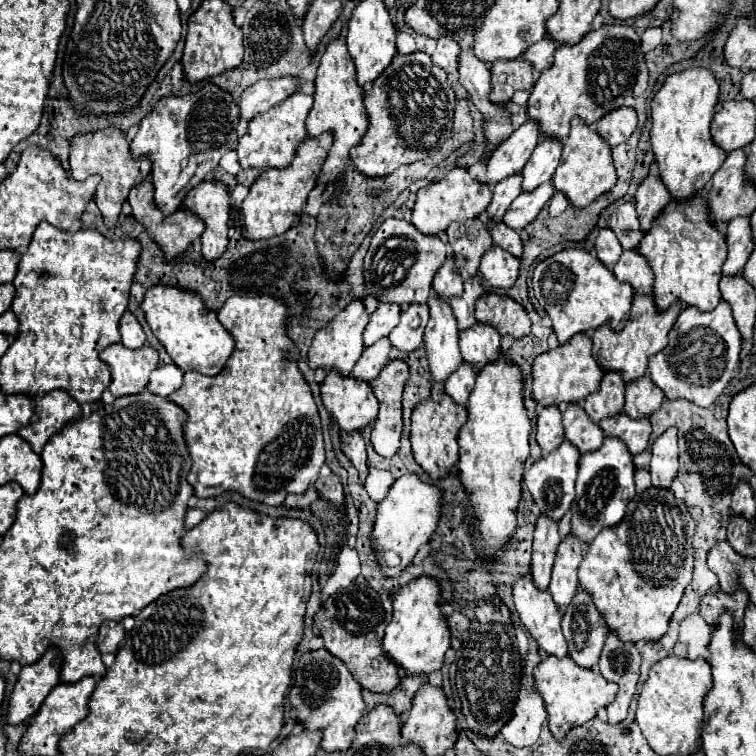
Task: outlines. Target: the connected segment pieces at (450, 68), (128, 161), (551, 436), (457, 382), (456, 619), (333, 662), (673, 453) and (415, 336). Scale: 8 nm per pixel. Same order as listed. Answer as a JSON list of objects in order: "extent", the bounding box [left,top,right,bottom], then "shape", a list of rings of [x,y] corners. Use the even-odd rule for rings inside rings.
[{"extent":[431,38,459,74],"shape":[[[439,38],[437,48],[431,54],[431,60],[435,66],[443,68],[447,74],[457,72],[457,56],[459,56],[459,44],[453,38]]]},{"extent":[69,128,151,228],"shape":[[[115,128],[105,130],[105,132],[75,136],[75,140],[71,144],[69,162],[71,162],[71,178],[77,178],[83,182],[93,174],[101,176],[101,182],[97,184],[97,190],[95,190],[95,204],[97,204],[107,228],[115,228],[117,218],[121,214],[121,206],[123,206],[129,190],[133,186],[141,184],[149,176],[149,170],[151,170],[151,162],[147,162],[147,158],[137,158],[137,160],[131,158],[127,136]]]},{"extent":[537,406,563,452],"shape":[[[557,406],[543,408],[537,418],[537,444],[543,452],[553,452],[563,442],[561,412]]]},{"extent":[445,362,475,408],"shape":[[[463,362],[447,380],[445,384],[445,394],[451,396],[455,400],[455,404],[459,406],[465,406],[467,408],[467,402],[469,402],[469,394],[473,390],[473,384],[475,384],[475,370],[471,370],[471,366],[467,362]]]},{"extent":[445,612,469,650],"shape":[[[453,612],[451,616],[445,616],[447,628],[451,632],[451,648],[459,650],[461,648],[461,636],[469,628],[469,620],[461,612]]]},{"extent":[287,648,365,752],"shape":[[[325,648],[307,652],[293,664],[293,684],[287,694],[291,708],[297,712],[295,720],[309,732],[321,730],[323,752],[347,752],[355,738],[355,724],[365,712],[361,698],[361,684],[353,678],[347,666],[329,654]]]},{"extent":[651,428,677,488],"shape":[[[669,428],[651,446],[651,484],[657,488],[671,488],[677,474],[677,430]]]},{"extent":[389,304,427,352],"shape":[[[413,304],[401,312],[401,322],[391,330],[389,342],[401,352],[413,352],[423,344],[423,330],[427,326],[427,306]]]}]

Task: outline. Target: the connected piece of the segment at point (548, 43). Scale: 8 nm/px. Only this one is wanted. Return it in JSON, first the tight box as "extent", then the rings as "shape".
{"extent":[523,38,557,72],"shape":[[[543,38],[535,46],[529,46],[527,52],[523,54],[523,60],[527,60],[535,72],[541,72],[553,64],[557,44],[551,38]]]}

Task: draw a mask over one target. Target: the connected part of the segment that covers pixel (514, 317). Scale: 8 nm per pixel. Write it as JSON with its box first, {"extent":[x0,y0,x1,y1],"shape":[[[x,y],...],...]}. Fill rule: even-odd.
{"extent":[475,294,531,338],"shape":[[[483,294],[475,306],[475,318],[479,324],[493,326],[501,336],[511,334],[513,338],[523,338],[531,328],[525,308],[499,294]]]}

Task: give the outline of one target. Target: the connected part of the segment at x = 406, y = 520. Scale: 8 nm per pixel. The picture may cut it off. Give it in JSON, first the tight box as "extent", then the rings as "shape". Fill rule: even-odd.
{"extent":[371,474,441,578],"shape":[[[405,474],[395,480],[387,498],[377,504],[377,514],[371,532],[371,548],[375,550],[375,558],[379,568],[387,578],[399,576],[415,558],[419,546],[427,544],[431,534],[437,528],[439,520],[439,502],[441,490],[437,486],[421,482],[415,474]]]}

